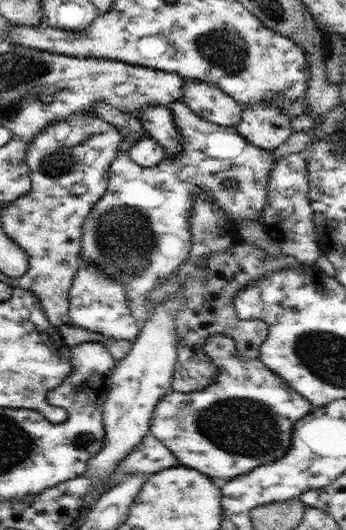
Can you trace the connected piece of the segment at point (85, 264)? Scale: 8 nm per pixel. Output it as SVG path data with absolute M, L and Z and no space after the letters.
M83 258L75 274L69 298L69 324L81 326L90 332L99 332L106 338L135 341L140 332L136 317L131 313L126 289L108 276L97 264Z

